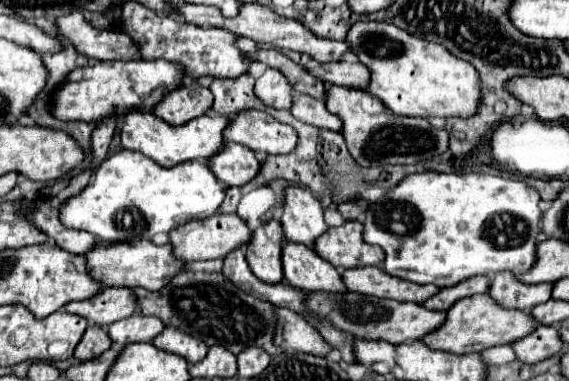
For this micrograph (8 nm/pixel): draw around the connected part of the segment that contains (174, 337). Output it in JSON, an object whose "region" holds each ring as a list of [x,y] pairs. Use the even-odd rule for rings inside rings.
{"region":[[[166,326],[154,338],[154,346],[164,350],[164,352],[174,352],[174,354],[186,358],[188,364],[196,364],[208,352],[208,346],[202,340],[196,340],[194,336],[188,336],[186,332],[170,328],[170,326]]]}

